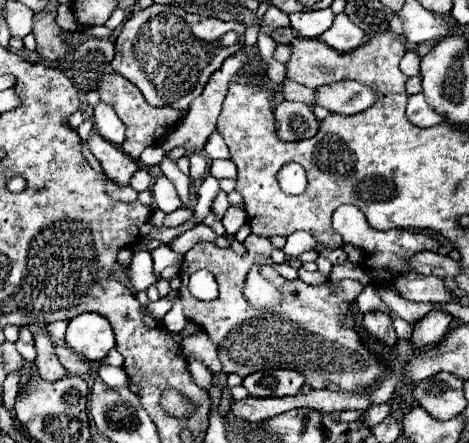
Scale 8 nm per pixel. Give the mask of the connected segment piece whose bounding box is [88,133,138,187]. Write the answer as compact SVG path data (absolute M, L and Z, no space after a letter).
M90 133L88 139L88 147L92 151L92 155L100 161L104 175L114 183L114 185L130 185L132 175L138 171L138 165L132 157L128 157L122 149L118 149L116 145L108 143L104 137L100 137L98 133Z

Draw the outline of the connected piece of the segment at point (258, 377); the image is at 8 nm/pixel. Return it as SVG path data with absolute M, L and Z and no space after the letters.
M292 369L256 371L244 377L242 383L250 397L284 397L296 395L304 385L304 375Z

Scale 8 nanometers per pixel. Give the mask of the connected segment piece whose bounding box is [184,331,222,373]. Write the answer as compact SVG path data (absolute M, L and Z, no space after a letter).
M204 331L196 333L196 337L188 337L184 339L184 355L188 355L188 351L192 351L212 373L220 373L222 371L222 363L218 359L218 349L214 347L214 343L208 339L208 335Z

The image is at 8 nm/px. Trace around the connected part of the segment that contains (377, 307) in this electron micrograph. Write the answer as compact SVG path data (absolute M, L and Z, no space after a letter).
M366 285L364 291L356 297L354 303L356 303L354 309L356 309L360 315L366 315L366 313L370 313L370 311L384 311L384 313L394 315L394 311L380 299L380 295L374 291L372 285Z

